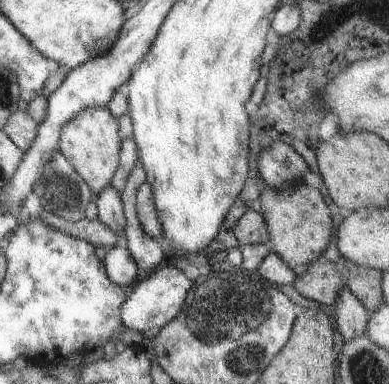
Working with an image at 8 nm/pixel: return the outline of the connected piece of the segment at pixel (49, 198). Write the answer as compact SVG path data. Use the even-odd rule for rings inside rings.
M59 151L54 153L43 172L43 178L33 187L40 207L72 222L81 220L86 206L93 200L88 184Z

